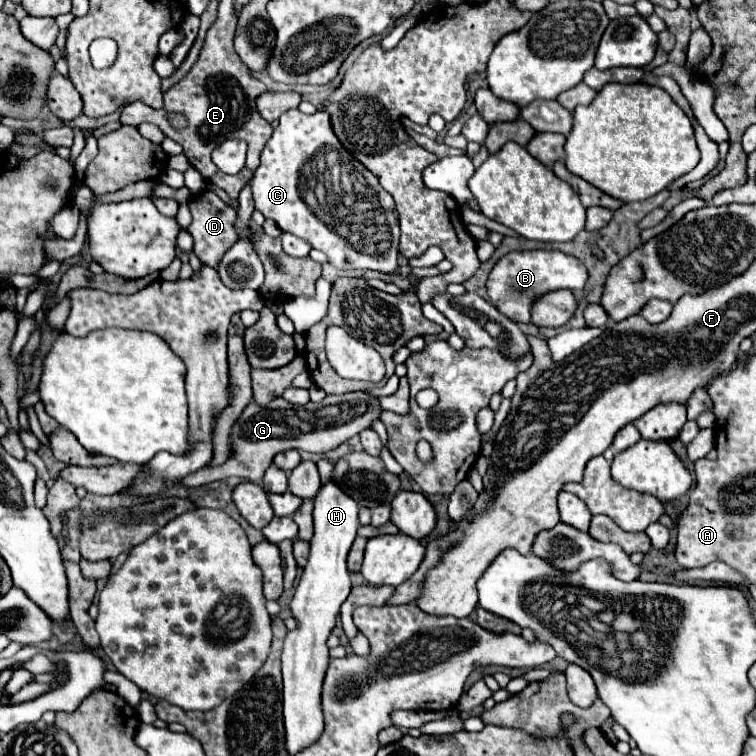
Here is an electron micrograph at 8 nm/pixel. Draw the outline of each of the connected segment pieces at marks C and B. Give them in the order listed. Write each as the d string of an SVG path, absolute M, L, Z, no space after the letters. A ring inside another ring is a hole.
M291 109L285 111L279 117L279 125L273 131L273 137L267 141L263 153L261 153L261 165L257 169L257 173L251 179L251 187L253 187L253 201L255 201L255 209L259 209L265 217L273 219L283 231L293 233L295 237L301 237L305 241L309 241L309 245L313 249L319 249L327 255L329 265L337 267L337 269L373 269L373 271L383 271L383 273L393 273L397 269L397 243L399 243L399 225L397 225L397 213L395 213L395 201L393 197L381 189L379 179L367 171L357 159L353 159L353 155L341 145L341 141L337 139L333 125L331 125L331 117L327 111L317 111L313 115L305 115L299 109ZM323 147L331 147L335 151L339 151L343 155L345 161L349 161L359 173L365 175L367 183L377 191L381 207L385 209L387 215L387 225L391 229L391 247L385 253L375 253L375 255L367 255L363 251L357 251L353 245L349 245L343 237L339 237L335 231L331 231L321 219L317 219L313 215L313 211L309 209L309 205L305 203L305 199L301 197L299 191L299 175L301 169L305 169L309 163L317 161L317 153L321 153Z
M511 251L495 263L487 279L487 295L505 317L515 323L531 323L531 307L537 299L555 289L583 291L585 277L587 273L581 261L561 251Z

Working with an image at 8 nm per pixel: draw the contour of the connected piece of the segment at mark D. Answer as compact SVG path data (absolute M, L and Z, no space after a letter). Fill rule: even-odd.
M203 191L203 193L195 195L189 201L189 209L191 209L191 215L193 215L193 221L189 225L189 233L195 239L193 251L203 263L215 267L217 261L223 257L223 253L233 247L233 241L239 241L239 233L237 233L237 227L235 227L237 209L233 205L221 201L213 191Z

